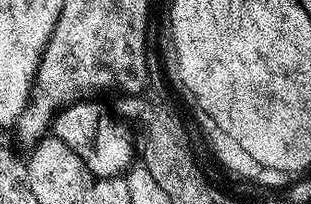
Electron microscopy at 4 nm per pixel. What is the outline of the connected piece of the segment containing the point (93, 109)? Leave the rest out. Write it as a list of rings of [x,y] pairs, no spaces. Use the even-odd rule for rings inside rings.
[[[74,102],[64,105],[53,116],[51,120],[52,135],[58,136],[87,166],[87,170],[92,172],[94,177],[117,176],[124,173],[126,169],[134,163],[135,144],[129,141],[129,136],[124,128],[119,124],[111,114],[100,108],[97,104],[81,104],[85,102]],[[113,119],[113,120],[112,120]],[[134,156],[134,159],[133,159]]]

